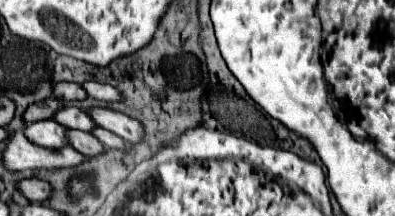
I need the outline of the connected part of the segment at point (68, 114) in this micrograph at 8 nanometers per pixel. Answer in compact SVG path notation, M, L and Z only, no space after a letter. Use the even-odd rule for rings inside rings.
M72 104L60 108L52 116L52 120L58 120L58 124L62 124L64 128L78 128L78 130L84 130L84 132L90 132L92 128L96 128L96 124L92 122L92 118L84 110L76 108Z

